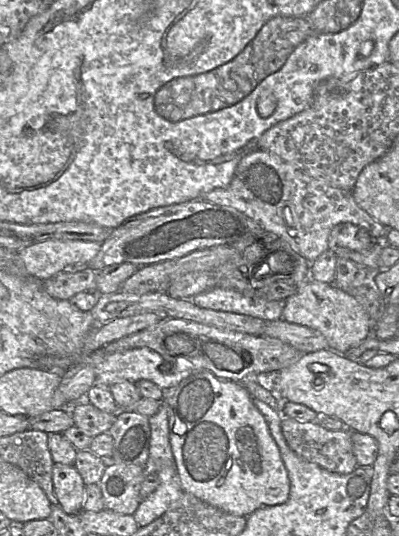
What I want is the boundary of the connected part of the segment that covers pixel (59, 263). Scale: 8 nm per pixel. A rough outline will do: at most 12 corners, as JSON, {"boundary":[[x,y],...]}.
{"boundary":[[46,240],[17,251],[40,280],[87,267],[101,244]]}

